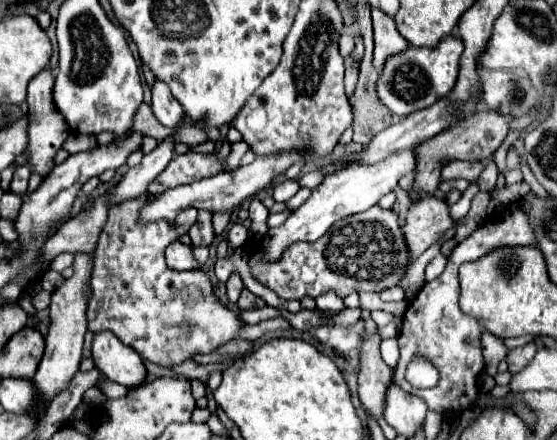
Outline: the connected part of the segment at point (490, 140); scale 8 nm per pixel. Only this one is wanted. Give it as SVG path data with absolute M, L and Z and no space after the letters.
M481 107L467 119L459 121L457 125L441 131L439 135L423 141L417 147L417 169L415 169L415 187L417 191L433 193L439 185L439 175L443 171L443 165L449 159L467 159L467 161L489 161L491 155L497 151L497 147L503 143L503 139L509 133L509 123L513 121L513 115L503 115L501 111Z

